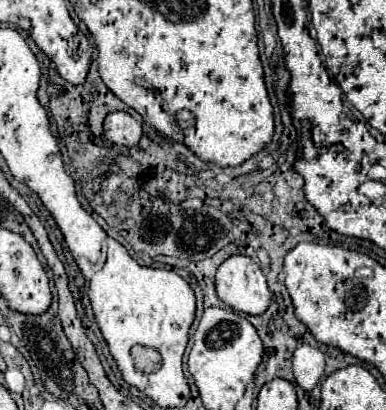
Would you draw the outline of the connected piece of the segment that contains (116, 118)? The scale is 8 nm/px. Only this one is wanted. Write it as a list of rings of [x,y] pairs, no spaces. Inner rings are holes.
[[[115,111],[105,117],[105,137],[115,145],[137,145],[141,139],[141,121],[125,111]]]

